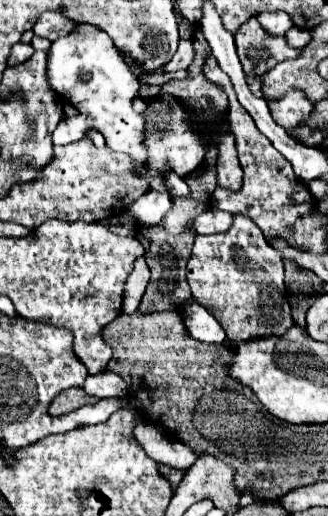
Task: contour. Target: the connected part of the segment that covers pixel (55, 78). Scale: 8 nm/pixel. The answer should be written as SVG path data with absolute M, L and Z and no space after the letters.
M81 25L77 35L53 41L47 51L47 73L51 89L57 91L63 103L63 119L53 131L55 145L67 145L83 139L87 131L99 131L109 149L131 157L133 169L145 169L145 121L143 115L133 111L133 99L137 97L139 81L103 31Z

